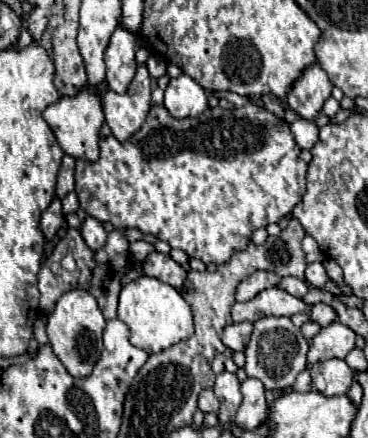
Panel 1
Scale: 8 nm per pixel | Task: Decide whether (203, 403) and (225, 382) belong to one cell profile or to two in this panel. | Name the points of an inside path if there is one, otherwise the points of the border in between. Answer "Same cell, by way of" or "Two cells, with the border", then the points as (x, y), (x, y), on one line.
Two cells, with the border (213, 388), (214, 393), (216, 393), (218, 399), (220, 399), (221, 401), (221, 409), (218, 416)

